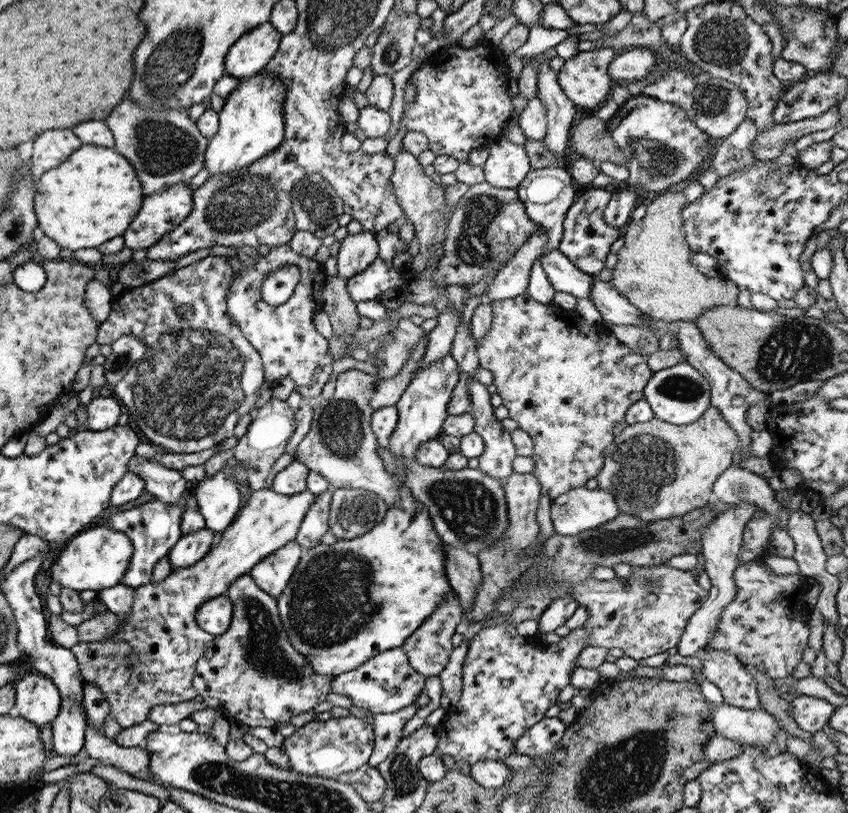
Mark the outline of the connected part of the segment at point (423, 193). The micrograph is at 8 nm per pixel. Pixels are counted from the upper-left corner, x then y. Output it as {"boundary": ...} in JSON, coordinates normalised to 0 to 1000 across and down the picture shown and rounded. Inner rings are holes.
{"boundary":[[[474,180],[463,194],[463,210],[461,210],[459,224],[463,230],[463,239],[468,244],[468,251],[475,258],[476,271],[487,277],[488,285],[492,288],[493,310],[501,310],[508,298],[518,298],[521,305],[524,283],[528,272],[527,268],[522,267],[525,229],[515,229],[507,219],[501,216],[491,193],[475,185]]]}

